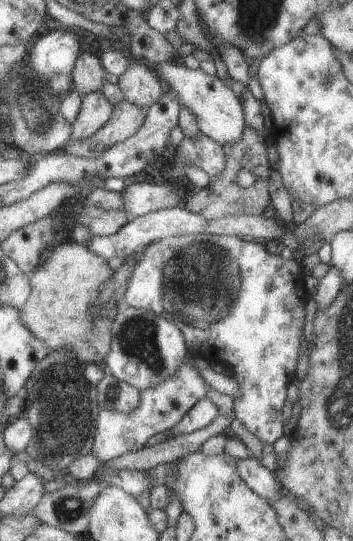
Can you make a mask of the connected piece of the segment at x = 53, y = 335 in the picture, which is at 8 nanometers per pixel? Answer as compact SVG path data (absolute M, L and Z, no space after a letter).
M64 242L30 273L30 292L17 310L18 318L32 336L46 344L47 352L68 350L82 365L100 362L106 356L113 319L94 316L98 288L114 274L106 261L80 244Z

